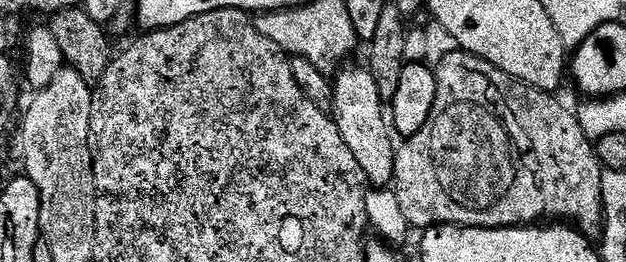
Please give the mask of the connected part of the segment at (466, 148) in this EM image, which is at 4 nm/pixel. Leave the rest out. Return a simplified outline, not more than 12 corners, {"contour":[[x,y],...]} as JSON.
{"contour":[[460,48],[396,147],[410,227],[602,233],[603,167],[552,93]]}

